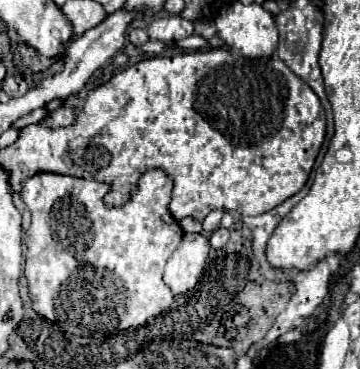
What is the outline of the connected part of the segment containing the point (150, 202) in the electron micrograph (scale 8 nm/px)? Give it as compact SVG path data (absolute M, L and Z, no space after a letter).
M149 169L145 171L135 189L131 191L129 195L129 201L125 201L121 207L107 207L103 203L103 197L111 191L111 187L107 183L101 183L101 181L85 181L85 179L79 179L79 177L71 177L71 175L61 175L61 173L37 173L29 179L23 181L23 189L21 189L21 199L23 203L31 209L31 215L33 215L33 221L31 221L31 227L25 231L25 237L23 237L23 243L27 247L27 253L25 253L25 277L27 277L27 285L29 285L29 297L31 297L31 303L33 303L33 309L43 315L45 319L49 319L51 323L57 323L65 333L71 333L71 335L81 335L81 337L105 337L105 335L113 335L113 333L119 333L123 329L129 329L129 327L143 327L149 319L161 315L163 311L167 311L173 303L173 293L171 289L163 283L163 267L167 263L167 259L171 257L171 253L179 247L181 239L183 239L183 229L179 227L179 223L173 219L171 211L169 211L169 203L171 203L171 191L173 191L173 181L171 177L161 171L161 169Z

